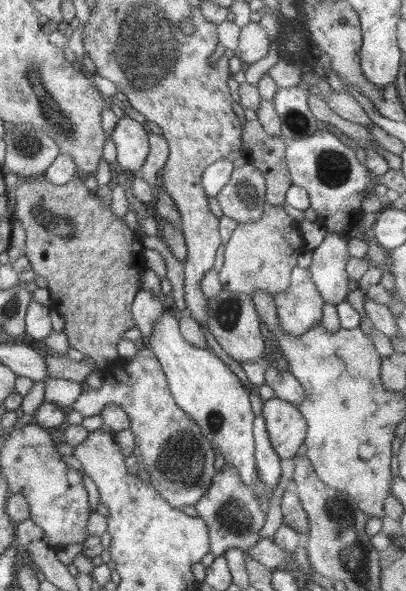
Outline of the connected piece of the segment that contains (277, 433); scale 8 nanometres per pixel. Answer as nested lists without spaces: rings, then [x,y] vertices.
[[[273,397],[263,401],[262,415],[271,446],[279,458],[293,459],[303,444],[308,424],[296,405]]]

